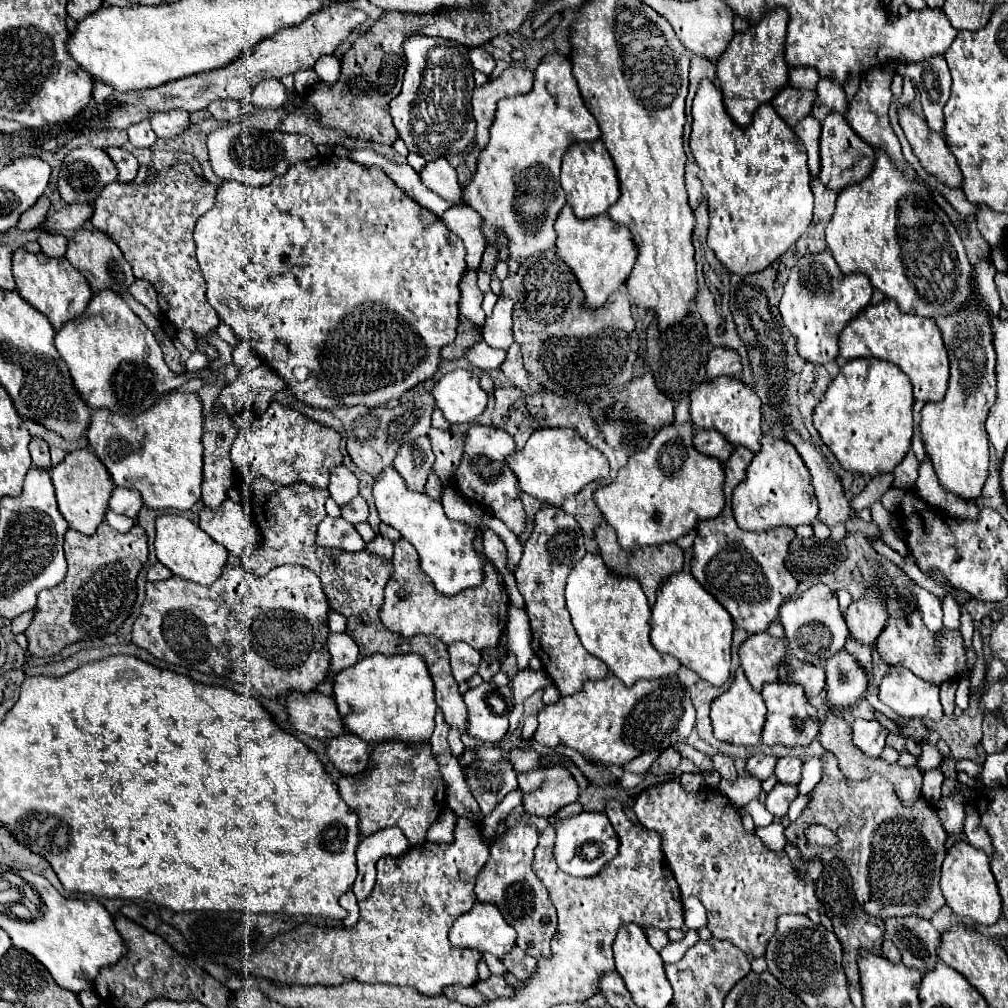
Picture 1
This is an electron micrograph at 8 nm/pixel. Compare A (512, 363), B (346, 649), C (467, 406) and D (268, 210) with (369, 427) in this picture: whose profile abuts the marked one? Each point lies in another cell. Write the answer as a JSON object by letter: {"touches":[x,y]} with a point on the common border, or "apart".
{"A":"apart","B":"apart","C":{"touches":[434,398]},"D":{"touches":[355,404]}}

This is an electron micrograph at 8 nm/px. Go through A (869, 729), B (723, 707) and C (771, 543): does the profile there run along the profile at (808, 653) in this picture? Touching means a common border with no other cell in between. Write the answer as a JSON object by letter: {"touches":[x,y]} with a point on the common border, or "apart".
{"A":"apart","B":"apart","C":{"touches":[783,603]}}

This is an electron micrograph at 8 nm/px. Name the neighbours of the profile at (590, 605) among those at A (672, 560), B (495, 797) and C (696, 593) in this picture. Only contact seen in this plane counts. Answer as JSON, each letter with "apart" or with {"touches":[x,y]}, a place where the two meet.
{"A":{"touches":[627,576]},"B":"apart","C":{"touches":[654,646]}}

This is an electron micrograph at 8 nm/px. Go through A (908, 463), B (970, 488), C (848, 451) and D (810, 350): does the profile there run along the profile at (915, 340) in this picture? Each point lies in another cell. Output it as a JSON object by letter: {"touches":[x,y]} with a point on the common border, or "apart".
{"A":"apart","B":{"touches":[948,361]},"C":{"touches":[894,365]},"D":{"touches":[846,324]}}

